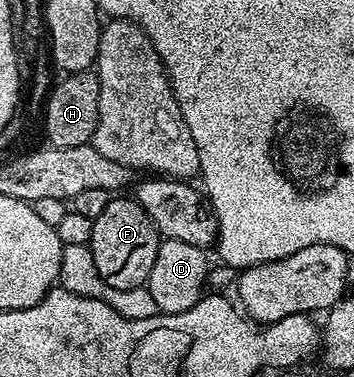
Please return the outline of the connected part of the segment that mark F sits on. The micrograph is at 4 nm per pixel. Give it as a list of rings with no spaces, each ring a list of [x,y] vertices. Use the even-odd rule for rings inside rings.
[[[132,197],[111,198],[104,213],[96,217],[92,225],[92,237],[89,249],[92,261],[96,261],[96,269],[112,289],[136,289],[147,282],[152,273],[153,262],[160,242],[160,236],[148,213]]]

